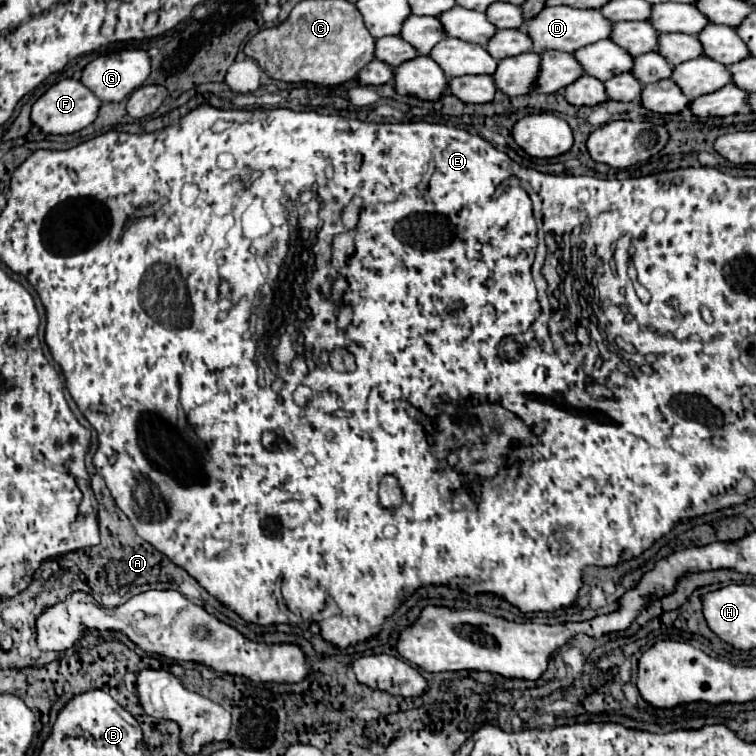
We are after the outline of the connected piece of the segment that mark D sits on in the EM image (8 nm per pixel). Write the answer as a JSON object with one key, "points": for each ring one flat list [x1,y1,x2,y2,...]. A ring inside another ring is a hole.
{"points":[[553,6,543,8,537,16,531,20,525,20,527,36,531,36,531,52,543,54,545,50,559,50,559,52,575,52,577,48,583,48,587,44,593,44,597,40,605,40,611,34,609,20,603,18,599,10,577,10,571,6]]}

